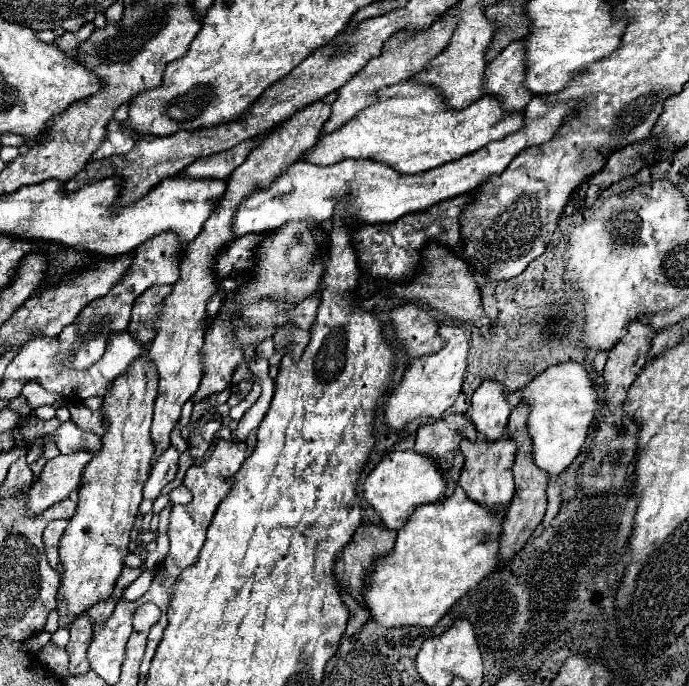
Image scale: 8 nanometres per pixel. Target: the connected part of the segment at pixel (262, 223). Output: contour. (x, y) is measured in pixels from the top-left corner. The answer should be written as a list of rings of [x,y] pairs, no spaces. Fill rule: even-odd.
[[[534,96],[524,110],[524,118],[526,118],[524,128],[518,130],[518,134],[512,134],[500,142],[490,142],[478,152],[472,152],[468,156],[462,156],[460,160],[442,164],[438,168],[432,168],[420,174],[402,174],[386,166],[384,162],[374,162],[374,160],[340,160],[332,166],[316,166],[316,164],[300,160],[292,164],[290,170],[286,170],[280,178],[276,178],[276,182],[272,182],[268,190],[256,192],[250,198],[246,198],[240,210],[236,210],[232,228],[236,230],[236,238],[240,238],[250,232],[262,234],[262,232],[280,228],[282,224],[290,220],[314,218],[318,222],[324,222],[332,218],[334,206],[344,196],[350,196],[350,204],[346,208],[348,216],[364,224],[394,222],[396,218],[404,214],[428,210],[432,204],[476,190],[488,178],[500,176],[506,170],[506,166],[524,148],[538,146],[538,144],[552,140],[558,128],[564,124],[564,120],[572,116],[578,106],[580,102],[574,102],[574,100],[548,104],[544,96]]]

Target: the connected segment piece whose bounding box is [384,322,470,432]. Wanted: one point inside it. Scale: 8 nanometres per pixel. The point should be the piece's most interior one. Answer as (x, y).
(432, 383)

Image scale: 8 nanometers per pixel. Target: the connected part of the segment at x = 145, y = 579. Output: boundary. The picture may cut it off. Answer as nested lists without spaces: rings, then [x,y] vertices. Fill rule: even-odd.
[[[142,572],[142,574],[124,590],[124,598],[126,598],[126,600],[138,600],[138,598],[150,588],[150,582],[154,580],[154,574],[156,574],[156,572]]]

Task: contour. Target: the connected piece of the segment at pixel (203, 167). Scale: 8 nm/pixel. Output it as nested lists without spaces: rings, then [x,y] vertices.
[[[244,140],[242,144],[238,144],[226,152],[196,160],[182,174],[186,174],[186,178],[216,178],[216,180],[228,178],[228,174],[246,160],[246,156],[252,148],[254,148],[254,140]]]

